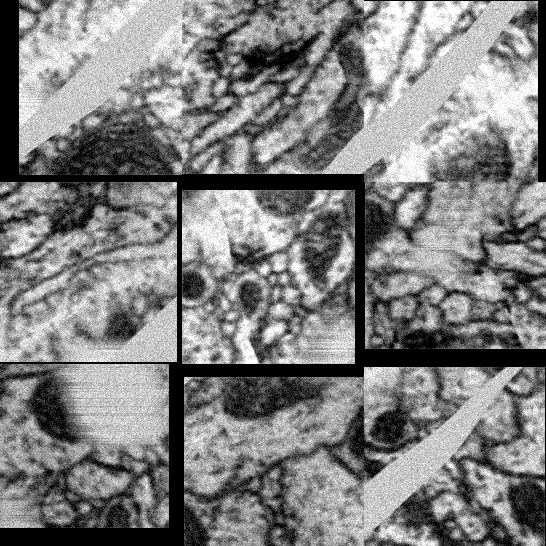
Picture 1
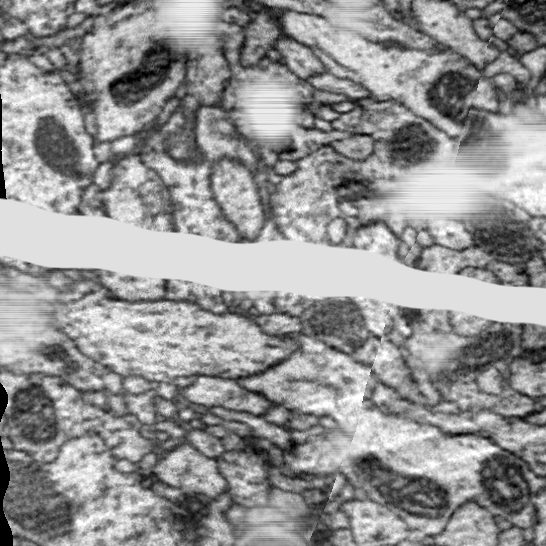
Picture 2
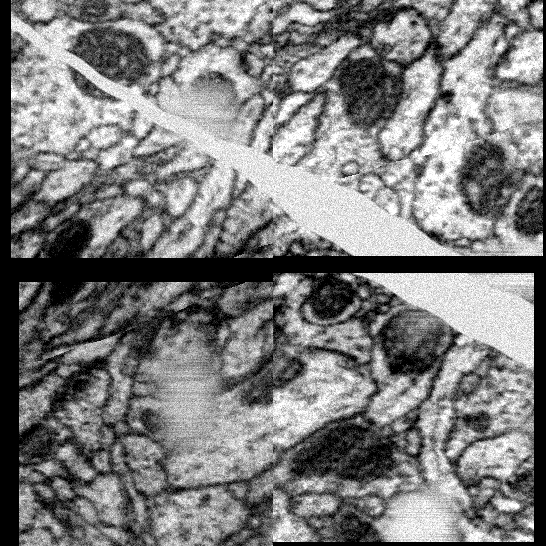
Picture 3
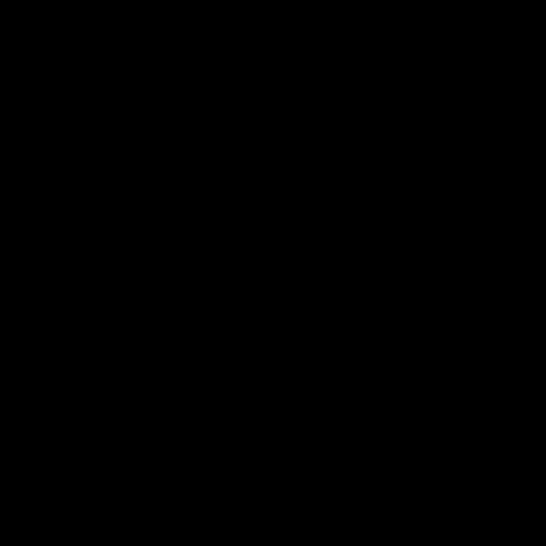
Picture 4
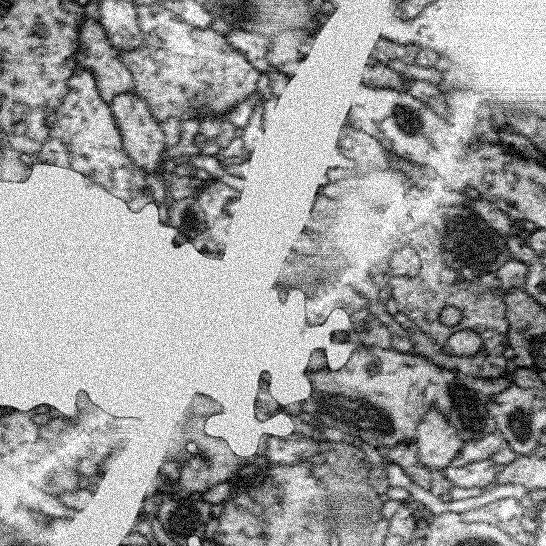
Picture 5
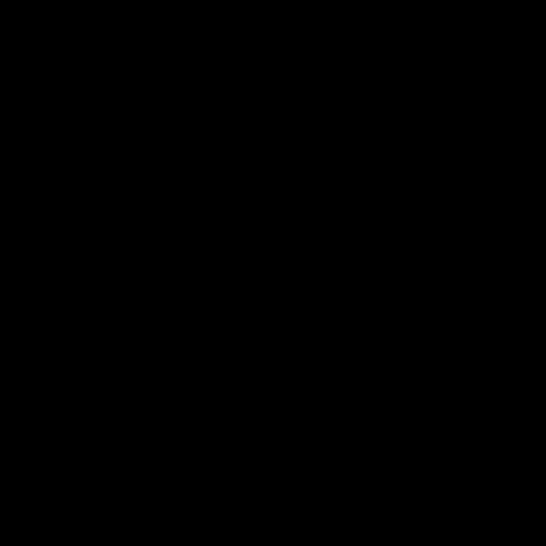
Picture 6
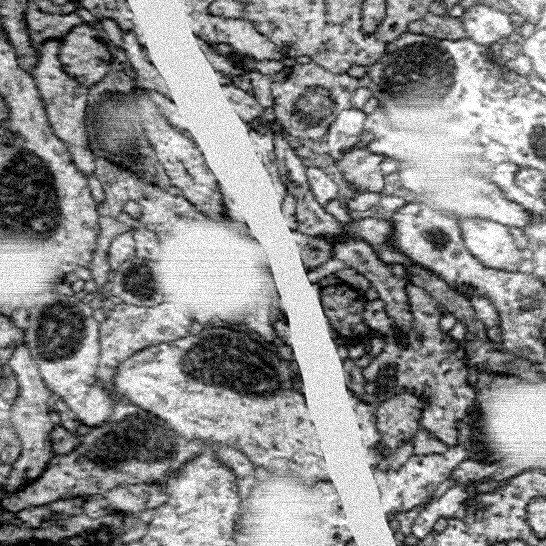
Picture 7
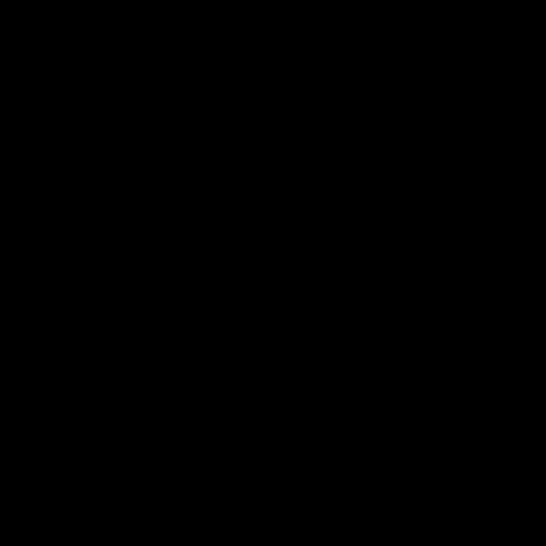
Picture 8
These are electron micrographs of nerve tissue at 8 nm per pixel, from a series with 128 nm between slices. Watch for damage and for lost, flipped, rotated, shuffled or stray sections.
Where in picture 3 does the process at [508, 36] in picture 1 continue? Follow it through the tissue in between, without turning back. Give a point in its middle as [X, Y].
[514, 8]

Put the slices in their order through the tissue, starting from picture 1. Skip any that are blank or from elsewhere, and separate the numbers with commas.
1, 7, 3, 5, 2

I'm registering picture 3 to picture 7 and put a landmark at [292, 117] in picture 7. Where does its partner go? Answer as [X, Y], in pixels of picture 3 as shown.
[236, 102]

